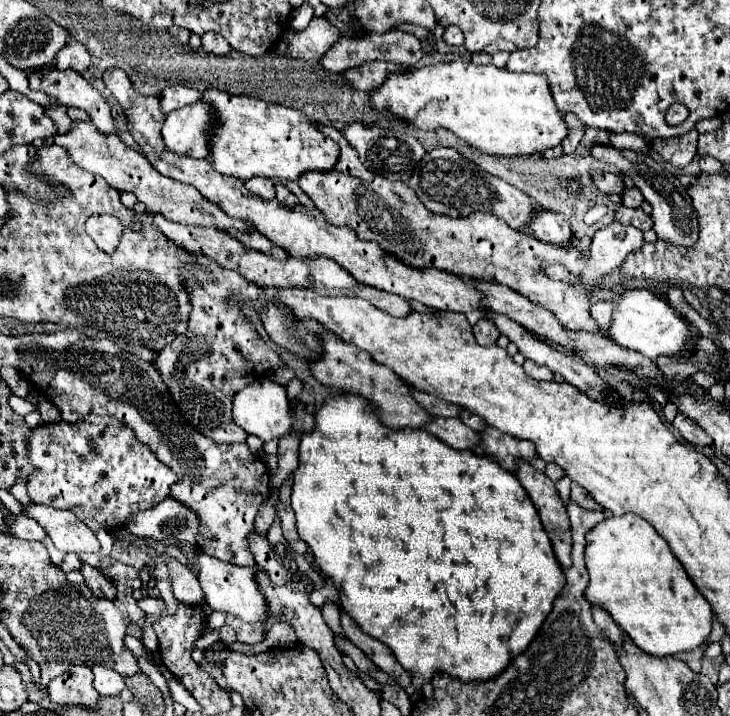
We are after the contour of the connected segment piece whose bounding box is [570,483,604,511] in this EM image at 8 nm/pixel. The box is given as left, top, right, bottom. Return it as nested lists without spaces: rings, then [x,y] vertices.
[[[572,483],[572,493],[570,493],[570,497],[580,505],[580,507],[584,507],[584,509],[592,509],[592,511],[604,511],[592,497],[590,497],[590,493],[584,489],[584,487],[580,487],[580,485],[576,485],[576,483]]]

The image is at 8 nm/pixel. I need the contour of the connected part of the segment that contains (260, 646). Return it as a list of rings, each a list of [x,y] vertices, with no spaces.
[[[275,622],[268,626],[264,640],[256,645],[244,645],[238,641],[232,643],[232,649],[245,655],[254,655],[268,649],[286,649],[297,643],[293,628],[285,622]]]

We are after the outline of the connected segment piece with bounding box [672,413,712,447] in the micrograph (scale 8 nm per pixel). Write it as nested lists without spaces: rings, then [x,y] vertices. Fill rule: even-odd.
[[[678,413],[676,417],[674,417],[674,421],[672,421],[672,427],[676,429],[676,431],[680,431],[680,435],[686,439],[686,443],[690,443],[690,445],[694,445],[694,447],[710,447],[712,445],[712,437],[696,423],[696,421],[692,421],[690,417],[686,417],[686,415],[682,415],[682,413]]]

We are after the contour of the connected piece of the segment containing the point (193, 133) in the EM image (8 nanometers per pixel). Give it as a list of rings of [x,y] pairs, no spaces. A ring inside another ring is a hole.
[[[198,101],[168,113],[162,135],[168,149],[174,153],[202,159],[210,155],[210,137],[216,121],[218,119],[212,105]]]

